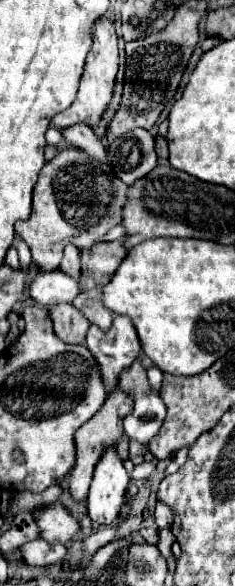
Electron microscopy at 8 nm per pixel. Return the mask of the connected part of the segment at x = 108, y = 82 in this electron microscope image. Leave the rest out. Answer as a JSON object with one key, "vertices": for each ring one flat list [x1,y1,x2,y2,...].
{"vertices":[[106,16,98,20,98,24,94,24,94,44,92,44,92,50,90,50,90,56,86,58,86,68,84,68,84,74,82,74,82,80,80,80,80,88,78,88,78,96,74,100,74,104,70,106,70,110,54,116,52,124,58,128,58,130,66,130,74,124,88,124,88,126,96,126,102,122,102,116,112,100,112,94,114,94,114,86,116,86,116,74,118,74,118,66,120,66,120,60,118,60,118,36,116,36,116,30,114,30,114,24,112,20,108,20]]}

